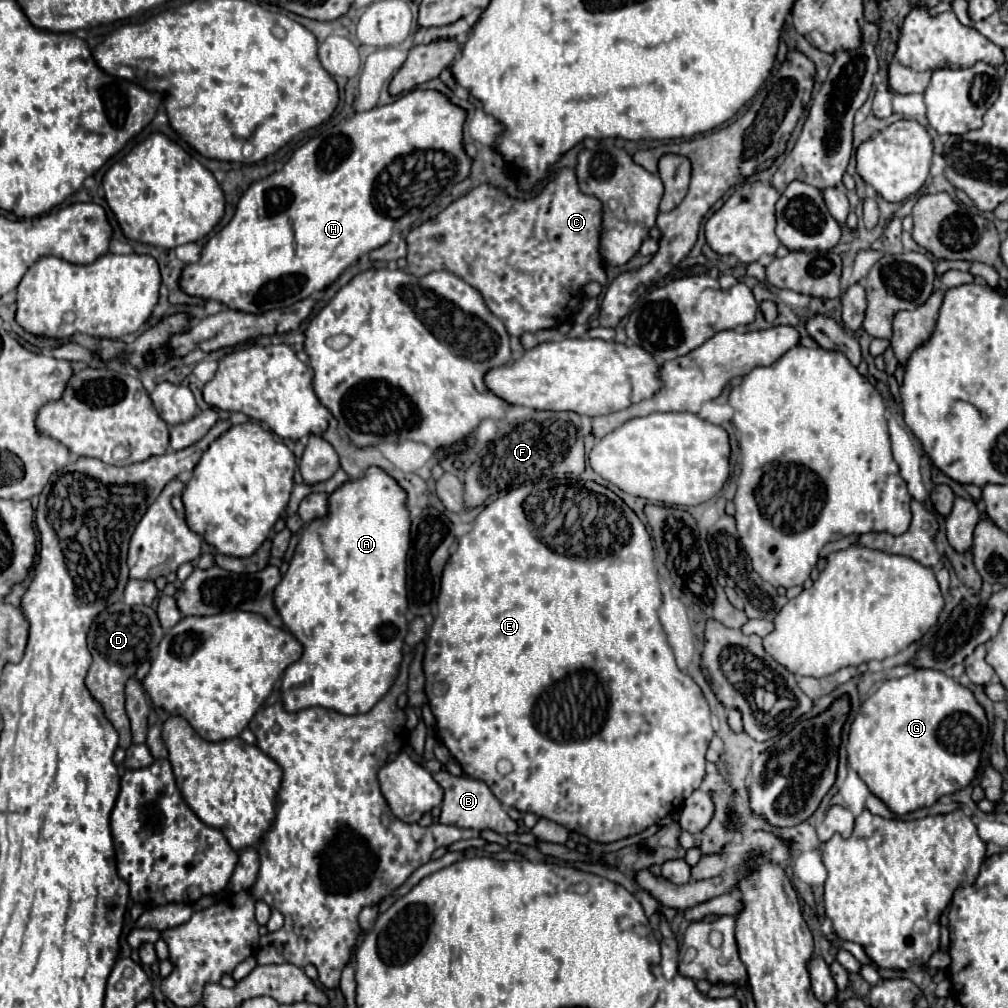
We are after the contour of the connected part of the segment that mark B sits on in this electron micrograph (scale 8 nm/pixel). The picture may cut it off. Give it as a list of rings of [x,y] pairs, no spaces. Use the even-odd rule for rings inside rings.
[[[447,771],[433,773],[433,779],[443,787],[445,799],[443,799],[443,809],[441,809],[441,823],[443,825],[455,825],[455,827],[469,827],[477,831],[491,829],[495,833],[507,835],[517,831],[517,823],[507,815],[503,805],[497,801],[497,797],[491,793],[491,789],[477,779],[471,777],[455,777]]]

